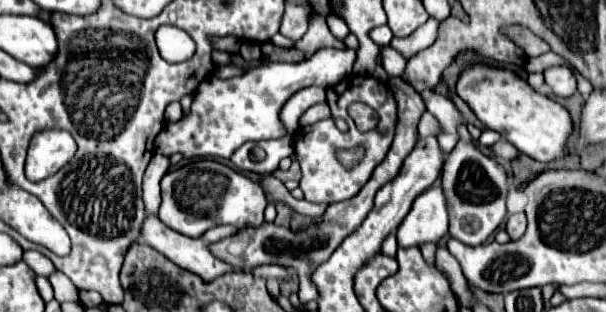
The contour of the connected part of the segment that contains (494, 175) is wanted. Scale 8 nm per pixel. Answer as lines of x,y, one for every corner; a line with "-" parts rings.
461,127
461,139
459,139
455,151
447,155
447,161
443,167
443,191
445,191
447,203
449,203
449,233
465,245
485,243
507,217
507,207
505,207
507,193
509,193
507,171
503,169
503,165
499,165
497,161
493,161
481,153
481,149
473,143
473,137
469,135
467,127

